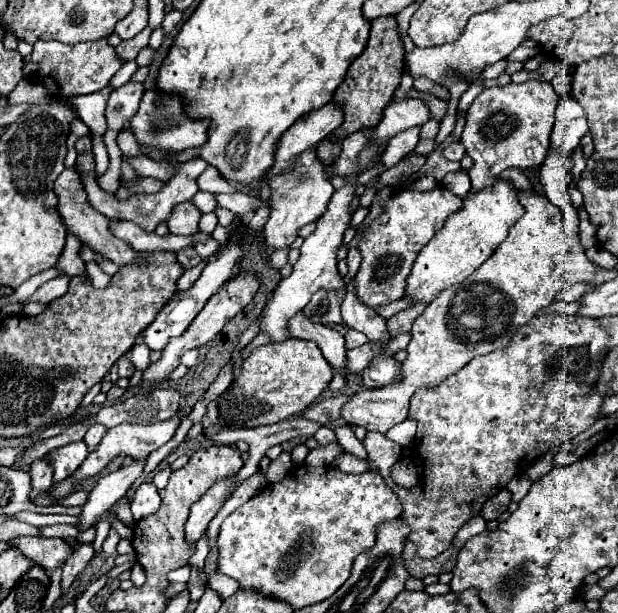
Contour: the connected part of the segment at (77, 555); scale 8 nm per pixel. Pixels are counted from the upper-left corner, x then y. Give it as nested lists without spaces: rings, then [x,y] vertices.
[[[84,543],[80,547],[76,547],[72,551],[72,555],[68,557],[68,563],[64,563],[64,571],[62,571],[62,591],[68,591],[70,585],[74,583],[76,575],[88,565],[88,561],[94,555],[94,547],[92,543]]]

